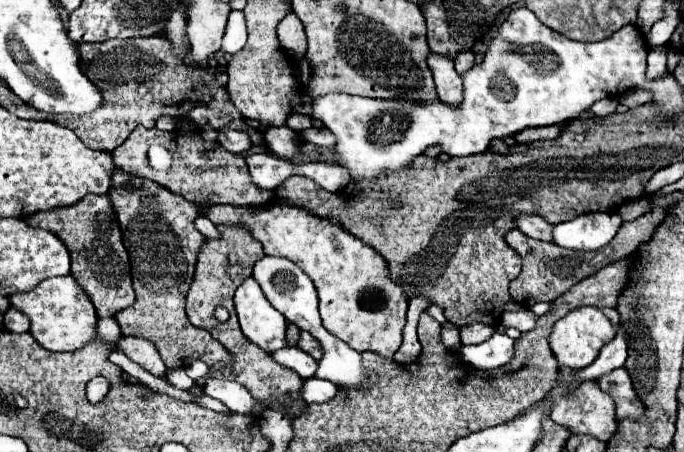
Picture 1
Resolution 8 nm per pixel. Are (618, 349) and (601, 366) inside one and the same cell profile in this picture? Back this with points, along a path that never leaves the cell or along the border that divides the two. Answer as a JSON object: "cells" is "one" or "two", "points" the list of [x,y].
{"cells":"one","points":[[607,364]]}

